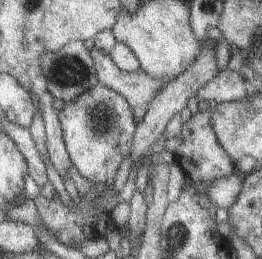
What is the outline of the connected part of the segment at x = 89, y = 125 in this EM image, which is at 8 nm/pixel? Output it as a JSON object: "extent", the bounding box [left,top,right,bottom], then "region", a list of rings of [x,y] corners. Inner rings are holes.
{"extent":[58,82,136,187],"region":[[[97,82],[71,101],[64,102],[58,114],[64,131],[65,147],[75,171],[90,181],[92,187],[96,183],[111,186],[119,163],[130,155],[131,135],[136,126],[128,100]]]}

